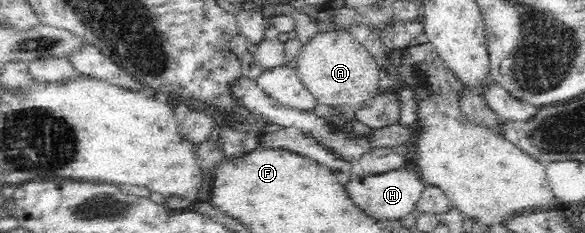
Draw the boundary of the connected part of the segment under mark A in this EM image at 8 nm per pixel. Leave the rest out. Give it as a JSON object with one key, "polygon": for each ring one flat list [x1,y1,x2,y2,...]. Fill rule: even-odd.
{"polygon":[[323,28,316,37,301,47,293,64,296,65,300,81,316,97,318,103,336,108,348,117,353,117,366,101,382,93,382,66,378,65,378,60,372,57,370,51,353,34,348,33,347,28]]}

